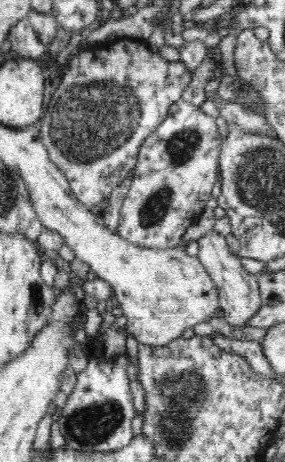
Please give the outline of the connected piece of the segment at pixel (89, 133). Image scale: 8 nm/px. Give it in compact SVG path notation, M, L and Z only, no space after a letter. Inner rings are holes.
M116 37L114 41L94 45L91 48L83 49L80 53L70 56L68 67L61 77L59 86L53 91L46 113L44 113L44 118L38 123L38 126L41 129L41 140L50 154L50 159L58 166L58 169L69 181L73 195L89 211L92 211L96 215L101 215L101 213L105 211L109 205L109 198L112 191L120 187L120 184L128 177L128 173L132 173L132 171L135 170L134 167L124 169L124 167L120 167L120 165L126 165L126 161L130 161L130 159L137 161L138 151L142 143L144 143L144 139L153 131L156 131L156 127L164 121L164 118L168 115L169 107L181 98L182 92L191 82L191 79L192 72L184 66L184 62L168 62L162 58L158 52L153 53L147 41L141 41L140 39Z

